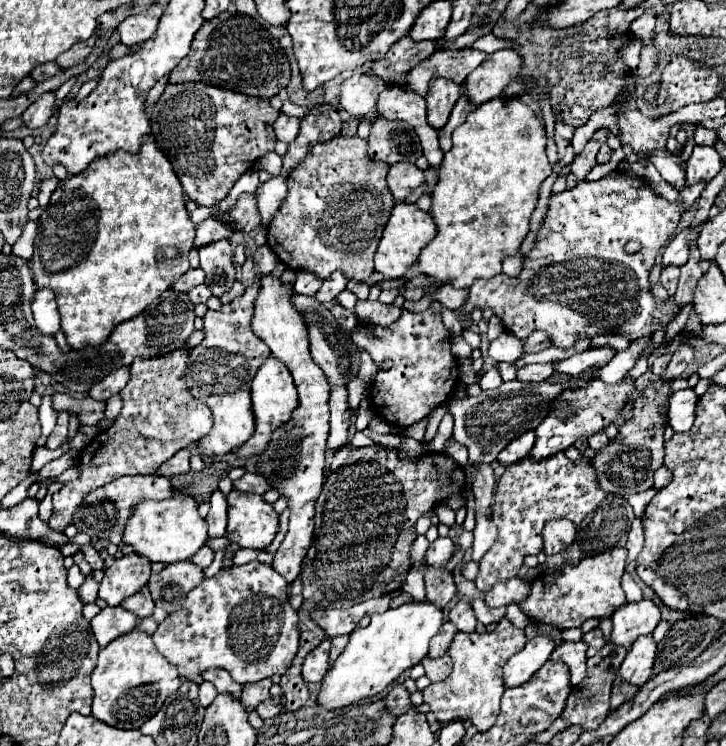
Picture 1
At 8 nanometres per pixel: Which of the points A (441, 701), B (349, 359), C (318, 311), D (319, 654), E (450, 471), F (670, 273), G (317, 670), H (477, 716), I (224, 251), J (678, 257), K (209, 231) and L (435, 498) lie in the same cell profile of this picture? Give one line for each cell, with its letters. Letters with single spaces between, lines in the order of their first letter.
A H
B C
D G
E L
F
I
J
K

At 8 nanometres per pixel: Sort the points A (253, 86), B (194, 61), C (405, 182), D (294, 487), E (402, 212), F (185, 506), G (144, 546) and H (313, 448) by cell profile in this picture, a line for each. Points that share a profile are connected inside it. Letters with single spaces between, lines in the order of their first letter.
A B
C
D H
E
F G

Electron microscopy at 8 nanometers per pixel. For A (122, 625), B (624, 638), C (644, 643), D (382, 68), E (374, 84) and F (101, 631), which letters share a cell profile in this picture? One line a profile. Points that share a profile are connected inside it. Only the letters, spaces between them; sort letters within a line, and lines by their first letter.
A F
B
C
D
E

